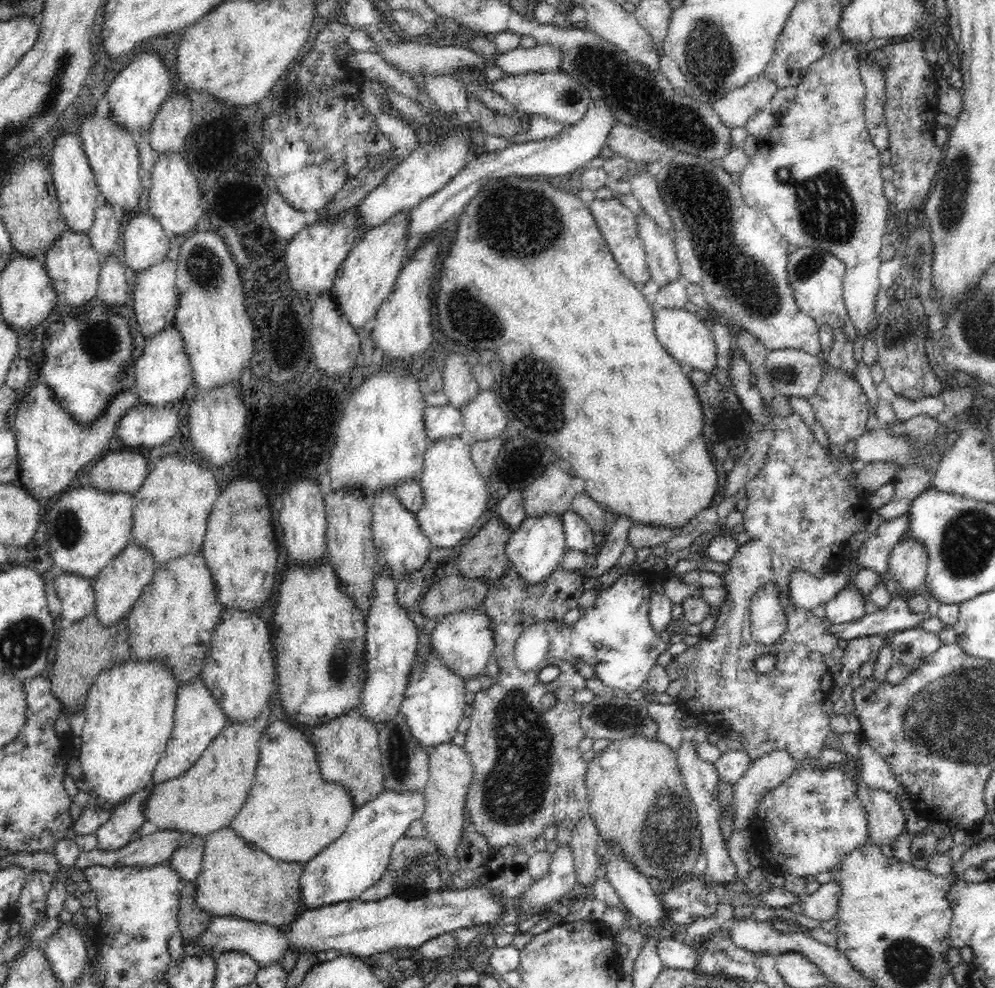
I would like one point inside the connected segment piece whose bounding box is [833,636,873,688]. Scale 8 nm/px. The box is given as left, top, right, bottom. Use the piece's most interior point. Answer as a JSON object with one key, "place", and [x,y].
{"place":[858,652]}

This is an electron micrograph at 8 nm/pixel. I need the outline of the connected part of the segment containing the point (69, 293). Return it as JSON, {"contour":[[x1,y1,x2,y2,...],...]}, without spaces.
{"contour":[[66,228,47,251,43,261,57,296,68,306,80,310,86,308,90,300,94,300,102,258,92,249,89,233,76,234]]}

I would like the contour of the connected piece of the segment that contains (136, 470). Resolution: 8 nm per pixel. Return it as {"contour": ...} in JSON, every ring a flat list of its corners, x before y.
{"contour":[[124,449,121,452,105,451,104,454,91,463,88,472,90,474,89,486,96,490,134,495,148,477,149,470,147,459,142,456,142,453,136,454,134,451]]}

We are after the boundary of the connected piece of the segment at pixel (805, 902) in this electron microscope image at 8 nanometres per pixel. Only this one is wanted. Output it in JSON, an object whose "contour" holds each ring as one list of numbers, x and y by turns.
{"contour":[[831,879,812,894,800,894,797,897,803,914,820,922,832,920,839,907,840,891,839,882]]}

